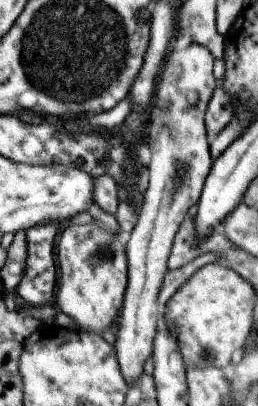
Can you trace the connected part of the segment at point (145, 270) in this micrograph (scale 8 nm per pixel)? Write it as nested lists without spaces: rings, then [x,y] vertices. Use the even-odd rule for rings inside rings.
[[[191,41],[185,49],[171,52],[160,73],[159,86],[157,86],[159,92],[153,100],[157,108],[147,110],[151,114],[151,120],[148,122],[148,146],[152,156],[147,167],[146,199],[139,210],[139,222],[126,244],[128,261],[130,262],[130,285],[127,288],[122,315],[119,316],[115,327],[116,341],[114,346],[128,386],[135,384],[143,376],[147,360],[154,356],[155,334],[158,332],[159,320],[166,315],[166,306],[159,304],[159,292],[161,292],[165,274],[169,272],[171,252],[191,206],[195,206],[202,199],[207,176],[210,176],[214,167],[214,161],[211,158],[210,137],[206,128],[206,111],[210,107],[211,100],[214,99],[218,86],[218,81],[214,76],[215,64],[215,56],[211,50],[206,45],[197,44],[197,42]]]

